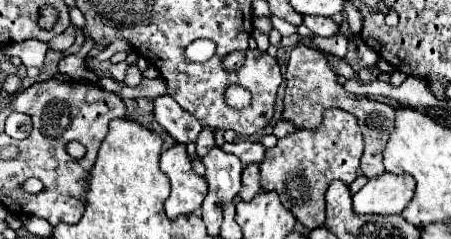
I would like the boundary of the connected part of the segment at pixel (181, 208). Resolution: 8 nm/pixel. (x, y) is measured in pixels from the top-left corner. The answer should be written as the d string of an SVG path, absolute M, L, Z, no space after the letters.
M174 144L164 150L160 158L160 168L172 184L172 192L164 202L166 216L178 218L182 214L196 212L208 192L208 184L194 172L190 156L186 154L186 146Z

